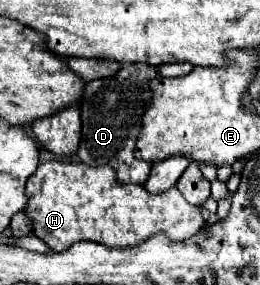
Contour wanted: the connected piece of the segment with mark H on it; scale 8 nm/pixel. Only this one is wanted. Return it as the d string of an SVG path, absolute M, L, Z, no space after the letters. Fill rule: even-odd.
M42 163L28 179L26 193L26 213L34 221L34 235L54 251L66 251L78 241L126 249L140 245L156 233L164 233L172 241L186 241L206 225L200 207L192 207L176 187L168 193L152 195L142 185L120 185L116 183L116 173L108 165Z

